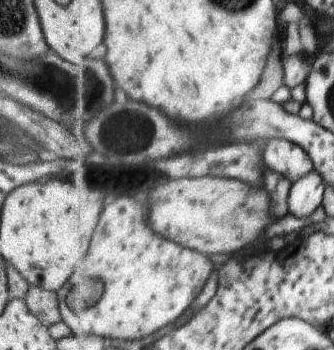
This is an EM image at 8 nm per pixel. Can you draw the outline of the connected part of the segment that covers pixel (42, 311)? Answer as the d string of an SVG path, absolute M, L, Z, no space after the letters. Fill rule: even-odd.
M29 285L23 300L31 315L34 315L43 325L51 327L54 331L60 330L56 292Z

